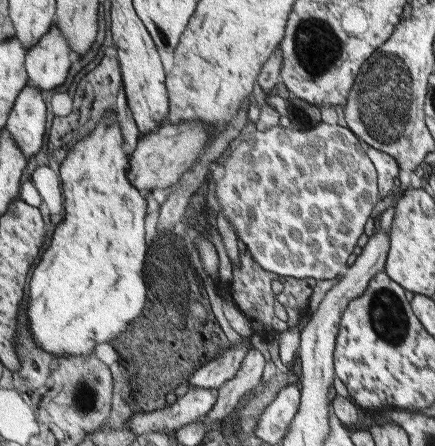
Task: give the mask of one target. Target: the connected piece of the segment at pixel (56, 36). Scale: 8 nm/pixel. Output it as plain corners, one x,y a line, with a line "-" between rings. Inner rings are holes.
55,24
37,46
30,48
26,62
30,72
30,86
43,90
53,90
53,88
63,86
71,76
69,72
73,68
73,50
73,45
65,36
63,29
60,29
60,26

